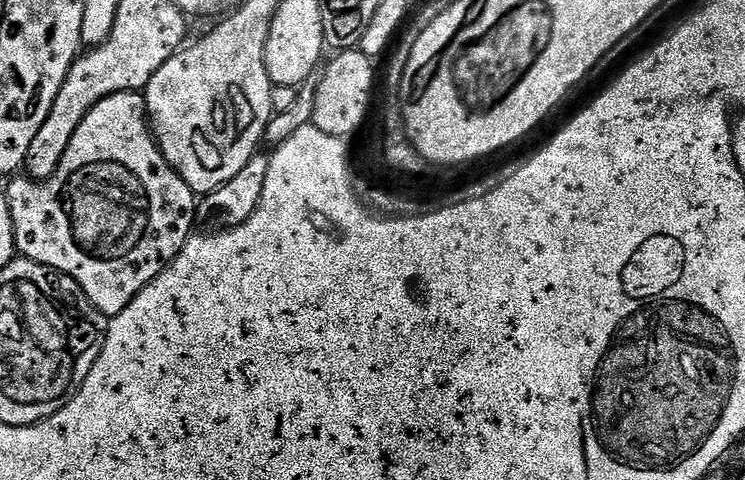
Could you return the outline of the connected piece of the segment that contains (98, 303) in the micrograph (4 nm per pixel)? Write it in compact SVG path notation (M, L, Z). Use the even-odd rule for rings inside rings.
M119 92L92 107L82 118L78 130L74 130L74 138L70 138L70 146L66 146L66 154L62 154L62 158L58 162L58 170L54 170L54 174L50 178L33 180L27 174L16 174L7 181L7 184L6 191L10 202L10 214L14 218L14 238L16 239L17 253L25 260L33 260L42 266L53 268L55 272L61 272L70 278L74 278L86 294L86 298L92 304L93 309L104 318L122 314L122 310L126 310L126 306L130 306L130 302L134 302L134 298L139 292L146 285L152 284L154 278L158 278L158 274L162 274L162 270L168 267L172 263L172 259L182 250L182 246L189 236L193 235L192 224L197 223L197 193L192 192L190 186L186 186L186 182L182 182L180 175L169 166L164 155L160 153L160 149L156 147L148 123L148 105L144 103L143 95L140 92Z

